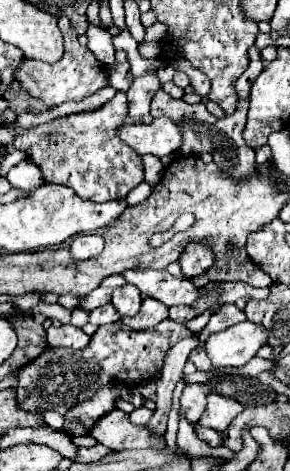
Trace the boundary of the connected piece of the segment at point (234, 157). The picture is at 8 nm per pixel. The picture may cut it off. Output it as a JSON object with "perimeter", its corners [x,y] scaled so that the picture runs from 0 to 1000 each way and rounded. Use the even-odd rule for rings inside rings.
{"perimeter":[[[862,98],[855,102],[855,119],[862,119],[862,140],[841,149],[841,157],[814,170],[814,195],[841,195],[841,204],[828,204],[828,225],[814,229],[814,238],[800,246],[779,246],[766,255],[738,251],[710,225],[697,217],[683,221],[641,221],[634,212],[600,212],[593,204],[579,204],[566,191],[538,195],[531,212],[524,212],[524,229],[517,242],[531,251],[545,246],[579,246],[593,251],[634,289],[634,306],[621,314],[628,327],[703,327],[703,323],[731,323],[738,331],[738,348],[759,352],[759,361],[800,369],[814,382],[828,378],[855,378],[883,365],[883,344],[876,344],[876,318],[841,301],[834,293],[834,276],[848,268],[848,238],[855,238],[855,204],[862,204],[862,183],[876,174],[876,166],[903,153],[910,136],[903,136],[903,119],[890,98]]]}

